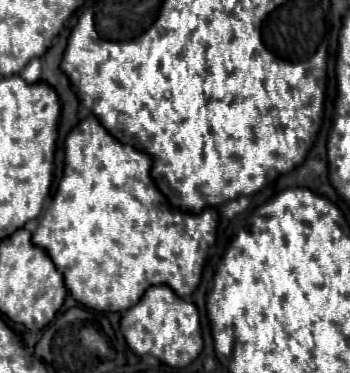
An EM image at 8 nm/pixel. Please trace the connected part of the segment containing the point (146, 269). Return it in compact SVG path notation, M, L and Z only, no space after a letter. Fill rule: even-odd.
M89 115L85 121L81 121L67 137L65 141L65 169L63 169L63 179L57 187L57 193L53 197L53 203L49 205L49 209L41 215L39 227L33 233L33 243L43 247L53 263L57 265L57 269L65 275L65 283L69 293L83 303L85 307L97 309L97 311L125 311L129 307L133 307L145 293L147 287L151 285L169 285L179 297L189 297L193 293L193 289L199 285L201 281L201 271L203 271L203 263L205 263L205 255L207 255L207 247L215 241L215 231L217 231L217 219L219 213L217 209L203 209L203 213L183 213L181 209L171 207L171 203L167 201L167 197L163 197L163 193L159 191L159 187L155 185L155 181L151 179L151 155L143 153L141 149L135 149L131 143L123 143L117 141L115 137L111 137L111 133L107 133L107 129L103 129L103 125L99 123L99 119L95 115Z

